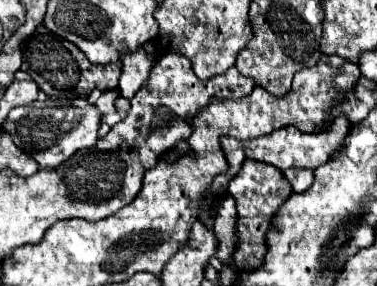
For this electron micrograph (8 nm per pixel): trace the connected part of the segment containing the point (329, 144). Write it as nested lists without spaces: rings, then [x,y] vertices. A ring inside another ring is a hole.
[[[338,117],[332,123],[332,127],[324,133],[302,133],[302,131],[296,131],[296,127],[282,127],[282,129],[276,129],[268,135],[256,137],[256,139],[250,139],[250,141],[238,141],[238,139],[224,137],[222,143],[224,143],[224,155],[226,155],[226,161],[228,161],[228,171],[224,171],[224,175],[218,175],[212,181],[212,187],[208,187],[208,195],[204,195],[204,203],[200,205],[200,221],[204,225],[212,227],[212,219],[216,217],[216,199],[220,199],[220,195],[224,195],[224,191],[228,187],[228,181],[240,171],[240,167],[246,159],[270,163],[280,171],[290,169],[290,167],[314,169],[314,167],[326,163],[330,159],[330,155],[344,143],[344,137],[346,137],[348,129],[350,129],[348,121],[344,117]]]

